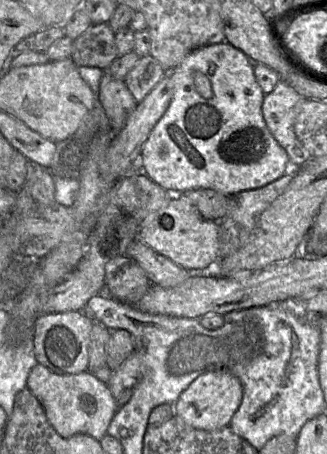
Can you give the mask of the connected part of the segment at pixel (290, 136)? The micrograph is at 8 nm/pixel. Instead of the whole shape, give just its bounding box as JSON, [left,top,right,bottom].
[262,79,311,167]

